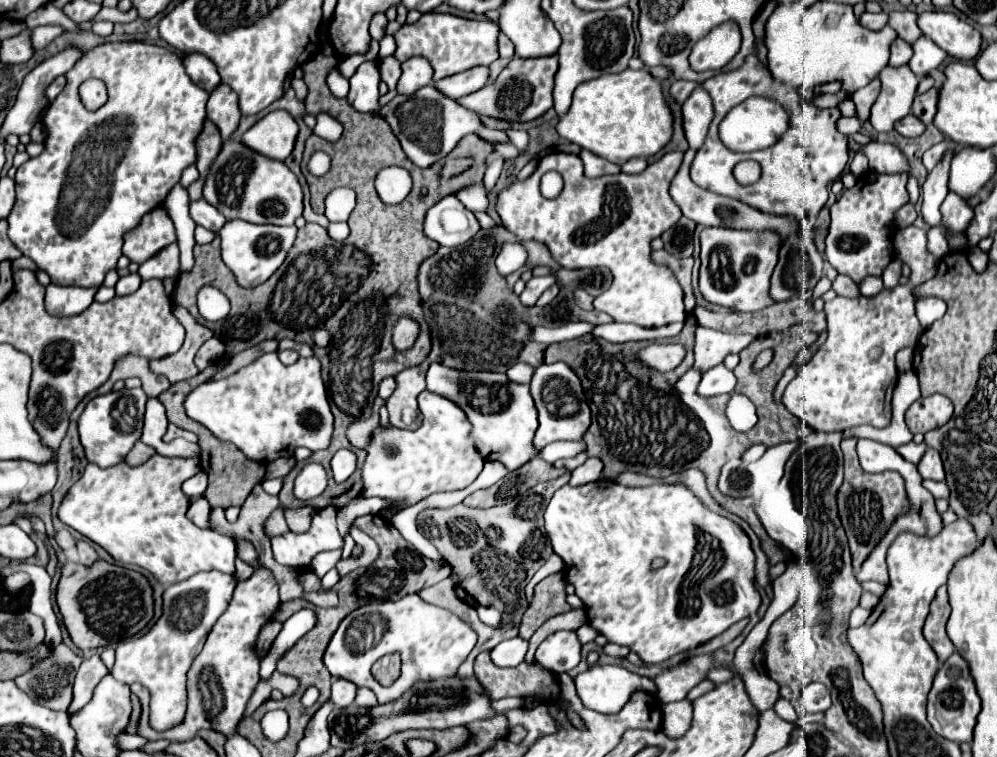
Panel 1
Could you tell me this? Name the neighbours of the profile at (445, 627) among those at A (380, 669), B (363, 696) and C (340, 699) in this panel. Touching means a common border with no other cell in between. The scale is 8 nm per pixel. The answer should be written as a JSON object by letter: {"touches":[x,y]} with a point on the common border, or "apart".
{"A":{"touches":[378,660]},"B":{"touches":[371,690]},"C":{"touches":[346,679]}}

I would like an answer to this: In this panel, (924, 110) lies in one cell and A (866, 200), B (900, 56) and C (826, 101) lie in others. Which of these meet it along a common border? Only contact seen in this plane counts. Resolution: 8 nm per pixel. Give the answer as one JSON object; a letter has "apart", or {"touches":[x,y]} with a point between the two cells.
{"A":"apart","B":"apart","C":"apart"}

